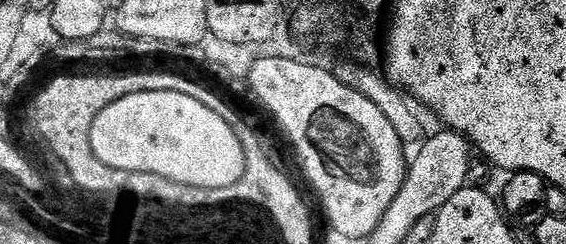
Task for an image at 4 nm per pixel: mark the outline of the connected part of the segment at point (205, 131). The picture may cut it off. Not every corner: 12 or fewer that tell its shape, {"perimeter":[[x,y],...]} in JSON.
{"perimeter":[[176,91],[116,99],[92,123],[113,169],[235,187],[240,139]]}

